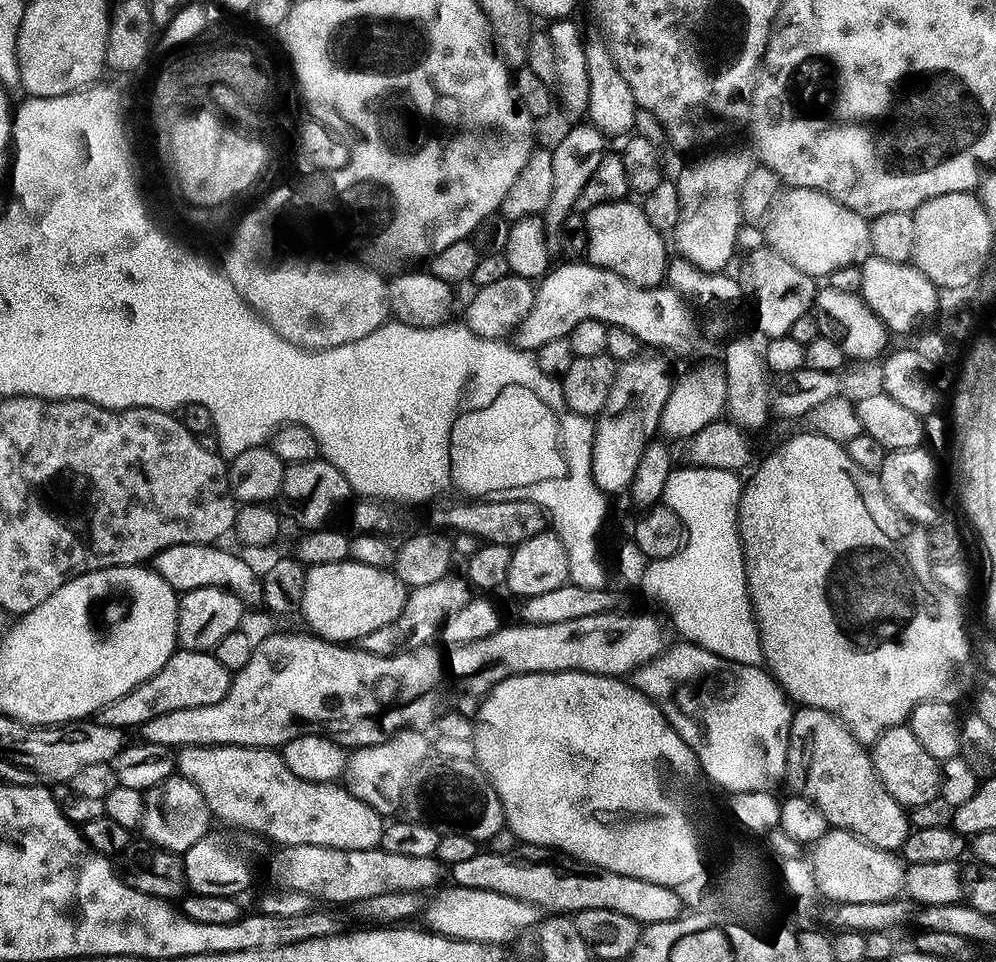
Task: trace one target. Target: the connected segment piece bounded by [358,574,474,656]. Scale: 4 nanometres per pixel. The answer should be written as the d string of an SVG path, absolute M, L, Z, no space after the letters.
M449 574L438 578L438 582L430 582L430 586L418 586L417 588L411 589L408 594L406 606L402 606L402 614L398 614L396 621L386 622L386 626L378 626L378 630L370 630L370 634L366 634L358 641L359 647L370 654L397 656L403 652L413 652L414 649L423 648L429 642L435 641L440 627L444 625L444 620L450 618L450 614L454 614L454 610L462 610L462 606L466 606L466 602L471 600L474 595L468 580L463 575L456 575Z

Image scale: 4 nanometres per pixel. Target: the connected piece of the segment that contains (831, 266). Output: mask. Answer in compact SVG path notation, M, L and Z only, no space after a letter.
M809 188L785 191L778 209L771 217L771 224L772 249L782 254L786 262L794 262L798 270L813 278L827 278L842 266L863 265L872 255L869 221L824 192L815 192Z

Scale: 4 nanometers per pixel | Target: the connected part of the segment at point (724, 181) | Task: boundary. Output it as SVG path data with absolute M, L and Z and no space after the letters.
M717 151L715 154L705 155L703 158L705 160L700 160L697 164L692 164L689 168L684 168L680 172L680 176L677 175L675 177L676 185L678 186L678 198L680 199L680 221L678 222L678 226L676 227L676 231L674 233L674 239L676 239L676 244L674 240L674 248L676 248L681 257L686 259L692 263L696 268L702 269L704 272L724 272L727 269L727 264L731 262L732 255L738 252L737 247L737 238L740 225L742 223L742 217L740 214L740 195L742 194L742 186L746 186L746 178L750 178L750 170L754 166L754 160L751 155L748 156L744 152L720 152Z

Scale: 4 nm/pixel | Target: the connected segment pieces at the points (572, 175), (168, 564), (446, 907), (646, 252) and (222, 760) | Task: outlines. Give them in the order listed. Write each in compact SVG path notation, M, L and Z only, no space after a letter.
M590 122L573 124L576 125L557 144L553 143L551 145L552 157L554 158L554 183L550 196L550 206L546 206L543 218L548 231L548 243L553 246L559 245L563 241L566 229L569 227L568 215L574 212L578 198L582 195L582 189L586 186L586 182L590 182L594 170L598 170L598 162L602 162L602 158L610 148L609 141L604 133L600 132Z
M183 544L182 546L168 546L166 550L162 550L157 554L157 556L153 556L150 561L150 567L153 572L156 572L161 578L162 582L166 582L172 587L176 593L183 594L185 592L189 592L190 590L198 590L199 588L224 588L228 592L233 592L239 600L243 600L245 605L252 606L252 604L259 605L262 601L262 586L260 585L261 577L258 575L258 572L255 572L254 569L251 568L250 565L247 564L246 561L243 560L240 556L235 556L232 552L227 552L226 549L220 548L224 546L217 546L216 544Z
M455 886L441 887L425 903L422 911L422 919L429 924L425 925L437 936L501 946L515 942L522 934L522 930L534 926L534 922L538 922L541 915L540 909L535 908L530 902L506 898L506 894L494 894L494 890L470 890Z
M631 199L615 200L602 206L594 206L590 211L583 213L582 227L588 233L587 263L597 264L600 268L610 270L621 276L626 282L643 288L655 288L665 283L668 275L668 261L670 259L670 244L666 241L665 233L654 230L646 218L643 207L639 203L632 204Z
M192 744L176 752L176 766L179 775L198 786L209 813L233 824L228 825L233 829L248 834L261 832L276 846L309 844L338 850L380 847L385 817L366 806L362 798L354 798L343 783L310 782L290 774L290 766L279 751L237 744Z

